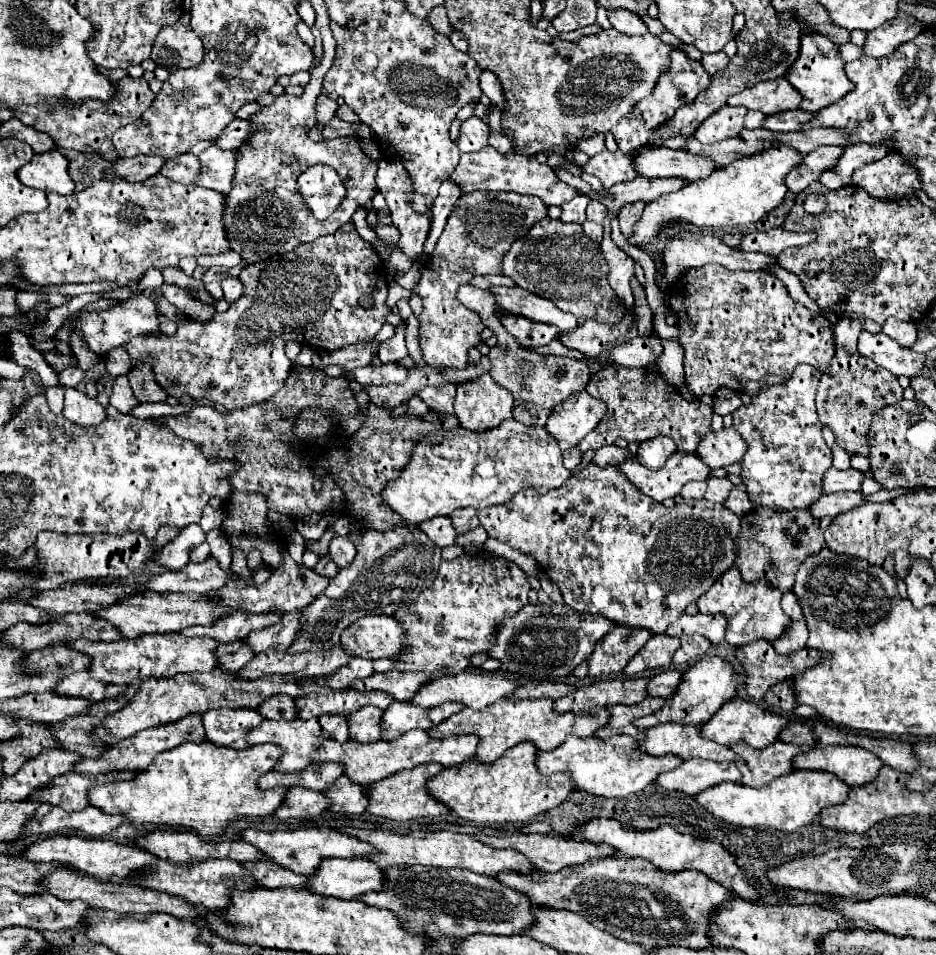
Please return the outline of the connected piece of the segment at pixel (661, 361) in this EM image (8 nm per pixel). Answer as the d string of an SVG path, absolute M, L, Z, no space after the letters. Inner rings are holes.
M664 340L662 342L662 354L656 358L660 374L668 380L668 384L674 384L676 388L684 386L684 368L682 368L682 358L684 358L684 348L678 340Z

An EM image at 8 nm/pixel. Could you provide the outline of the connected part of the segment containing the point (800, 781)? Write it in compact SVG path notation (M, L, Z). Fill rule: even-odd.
M794 770L788 776L780 776L762 788L748 788L732 782L716 784L696 796L696 802L708 810L714 818L737 827L770 826L782 832L793 832L810 824L810 816L820 814L826 806L842 804L848 796L850 786L828 772L806 772Z

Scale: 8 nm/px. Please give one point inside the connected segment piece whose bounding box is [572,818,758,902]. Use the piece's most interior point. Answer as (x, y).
(666, 849)

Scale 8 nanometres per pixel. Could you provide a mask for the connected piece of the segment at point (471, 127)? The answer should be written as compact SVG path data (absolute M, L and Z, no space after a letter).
M472 116L460 126L460 136L456 140L456 146L460 152L476 152L484 146L488 146L488 124L480 118Z

